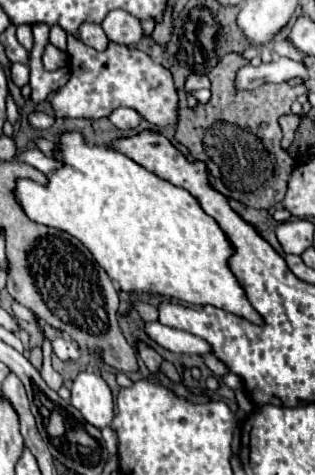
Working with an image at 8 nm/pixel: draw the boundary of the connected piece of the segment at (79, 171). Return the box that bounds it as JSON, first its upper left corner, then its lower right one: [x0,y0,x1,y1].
[17,133,263,325]

